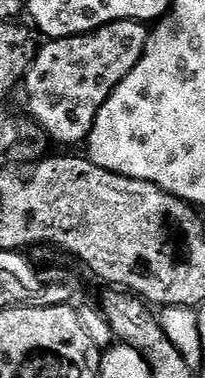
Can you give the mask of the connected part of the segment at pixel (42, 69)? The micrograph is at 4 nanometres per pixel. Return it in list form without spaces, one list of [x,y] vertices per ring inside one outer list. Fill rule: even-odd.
[[[125,19],[109,23],[90,31],[87,35],[73,35],[67,39],[51,39],[37,48],[20,83],[20,92],[26,98],[25,114],[42,127],[51,140],[58,143],[85,144],[90,137],[90,130],[110,94],[136,69],[140,57],[145,53],[150,40],[147,24],[138,23],[135,19]]]

